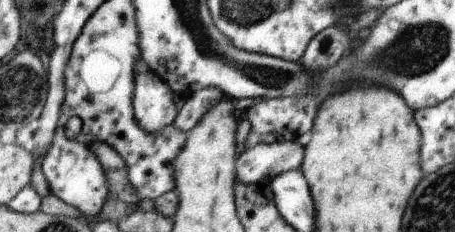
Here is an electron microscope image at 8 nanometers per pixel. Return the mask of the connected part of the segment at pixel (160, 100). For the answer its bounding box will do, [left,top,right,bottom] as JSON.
[133,62,177,133]

